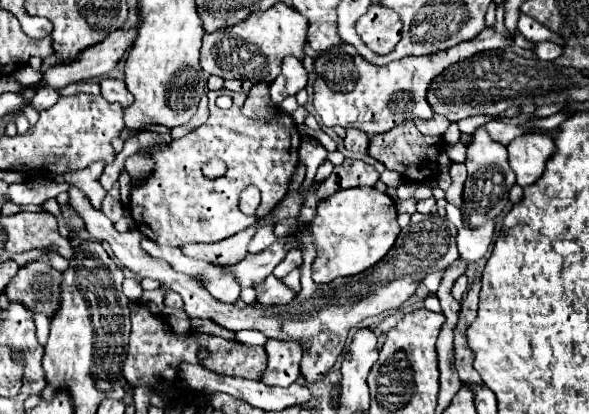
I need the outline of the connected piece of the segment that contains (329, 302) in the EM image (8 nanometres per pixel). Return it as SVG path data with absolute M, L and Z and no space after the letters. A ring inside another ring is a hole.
M71 186L69 190L69 208L75 210L81 220L85 222L85 228L87 232L95 238L95 240L107 240L113 254L117 256L117 260L127 266L131 272L135 272L139 278L155 278L159 280L160 287L154 291L143 291L140 298L140 302L147 304L149 309L154 314L161 314L164 307L162 307L164 294L166 290L175 290L177 294L181 294L183 302L185 302L185 312L191 314L191 318L209 318L229 330L259 330L263 332L267 338L289 338L289 340L295 340L303 346L303 368L301 368L301 374L307 378L307 382L317 382L317 380L323 380L327 376L327 372L331 370L331 366L335 364L337 356L343 352L345 348L345 340L347 340L347 334L353 326L357 326L361 320L365 320L367 316L375 316L375 314L381 314L385 310L391 310L391 308L399 308L413 292L415 288L423 282L423 278L431 272L437 272L437 270L443 270L447 268L453 260L457 260L457 250L455 246L451 246L453 242L453 234L441 234L441 230L419 230L419 228L409 228L409 230L401 230L401 234L397 236L397 242L393 244L393 248L387 252L387 256L377 262L377 266L371 266L369 270L365 270L365 274L355 274L355 276L349 276L349 278L337 278L325 286L321 284L315 284L313 278L311 278L311 272L309 270L303 270L301 274L301 292L293 298L293 302L289 302L289 306L241 306L237 308L237 304L233 306L227 306L227 304L221 304L217 302L207 290L203 290L203 286L197 286L195 278L191 276L185 276L185 274L179 274L175 272L167 262L163 260L157 260L153 256L149 256L143 248L141 248L141 240L143 240L143 234L135 228L135 230L129 230L121 233L115 230L113 222L103 214L103 210L97 210L91 206L89 198L75 186Z

